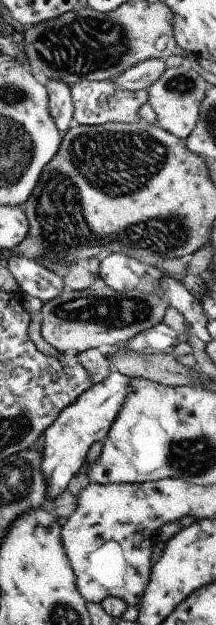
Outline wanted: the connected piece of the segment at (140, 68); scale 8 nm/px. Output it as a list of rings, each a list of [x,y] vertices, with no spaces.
[[[149,59],[127,69],[113,83],[131,92],[148,91],[150,86],[166,71],[163,59]]]

